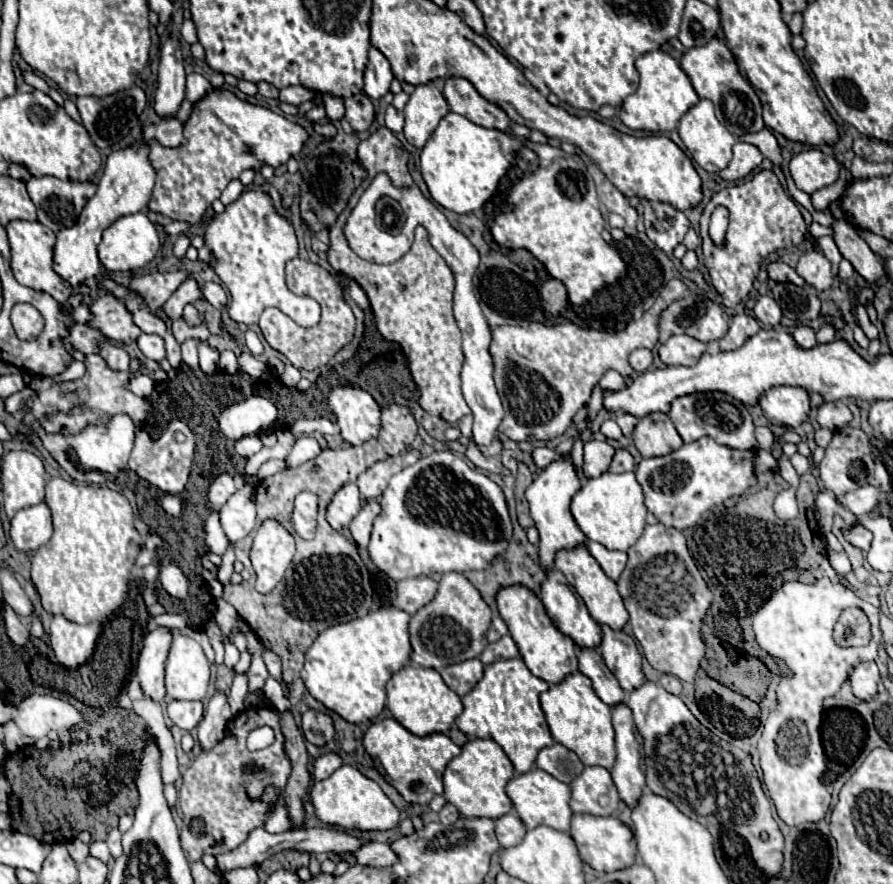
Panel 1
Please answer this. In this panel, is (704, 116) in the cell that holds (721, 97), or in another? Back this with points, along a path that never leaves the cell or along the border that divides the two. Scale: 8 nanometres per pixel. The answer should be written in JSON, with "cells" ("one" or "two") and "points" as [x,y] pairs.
{"cells":"two","points":[[700,99],[707,99],[713,102],[717,120],[734,137],[738,138]]}

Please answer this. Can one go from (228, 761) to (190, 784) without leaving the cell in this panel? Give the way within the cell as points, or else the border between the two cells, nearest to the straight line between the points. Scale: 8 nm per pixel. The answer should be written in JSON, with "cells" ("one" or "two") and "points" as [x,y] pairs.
{"cells":"one","points":[[210,778]]}

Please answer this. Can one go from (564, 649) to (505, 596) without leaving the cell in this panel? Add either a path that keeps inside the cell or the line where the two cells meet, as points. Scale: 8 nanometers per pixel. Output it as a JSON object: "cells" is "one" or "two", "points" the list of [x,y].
{"cells":"one","points":[[561,643],[547,642],[522,628],[514,613]]}

